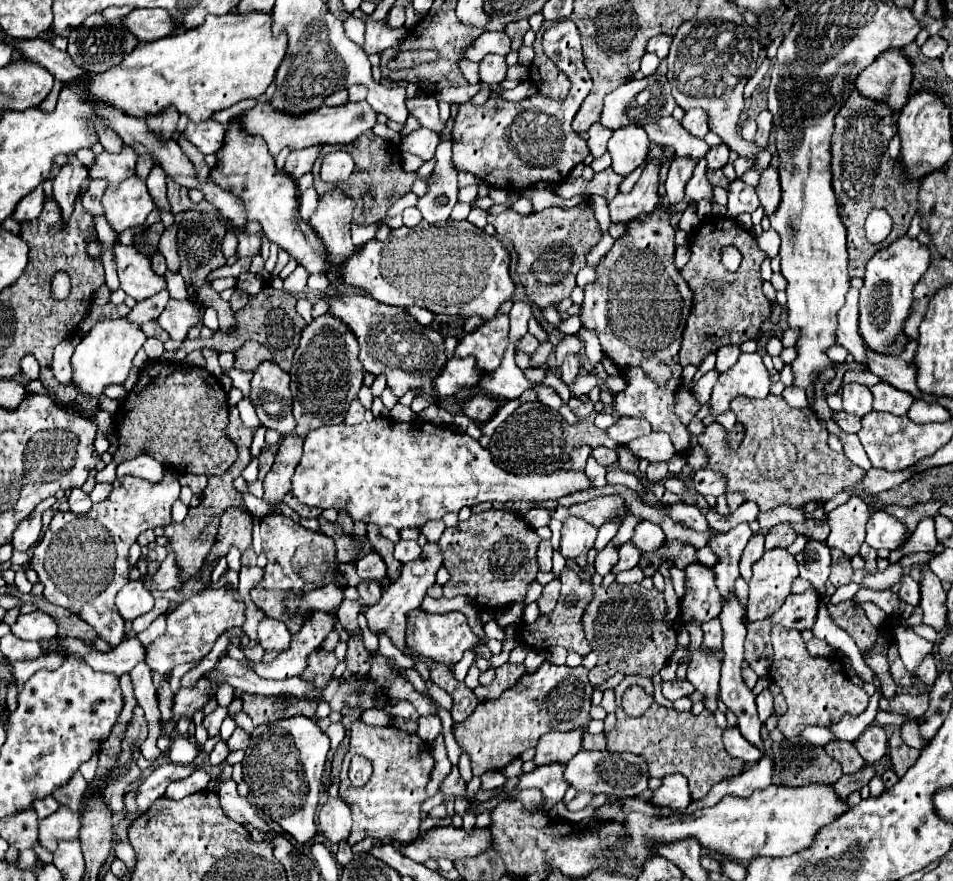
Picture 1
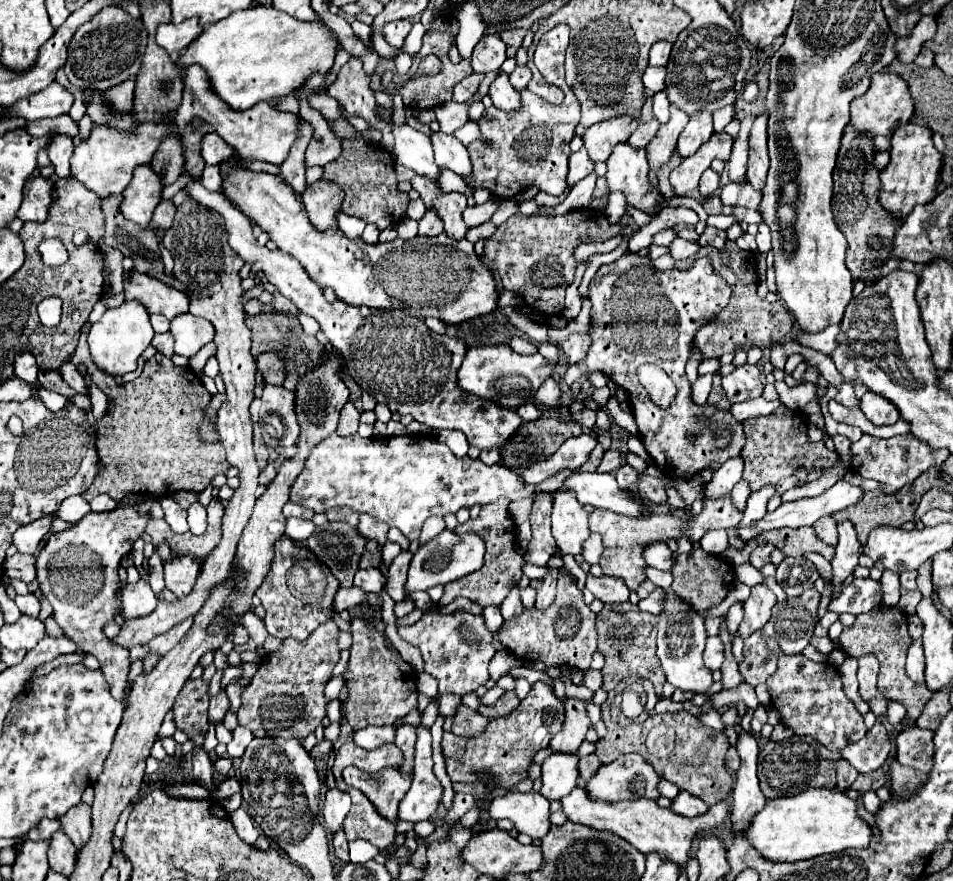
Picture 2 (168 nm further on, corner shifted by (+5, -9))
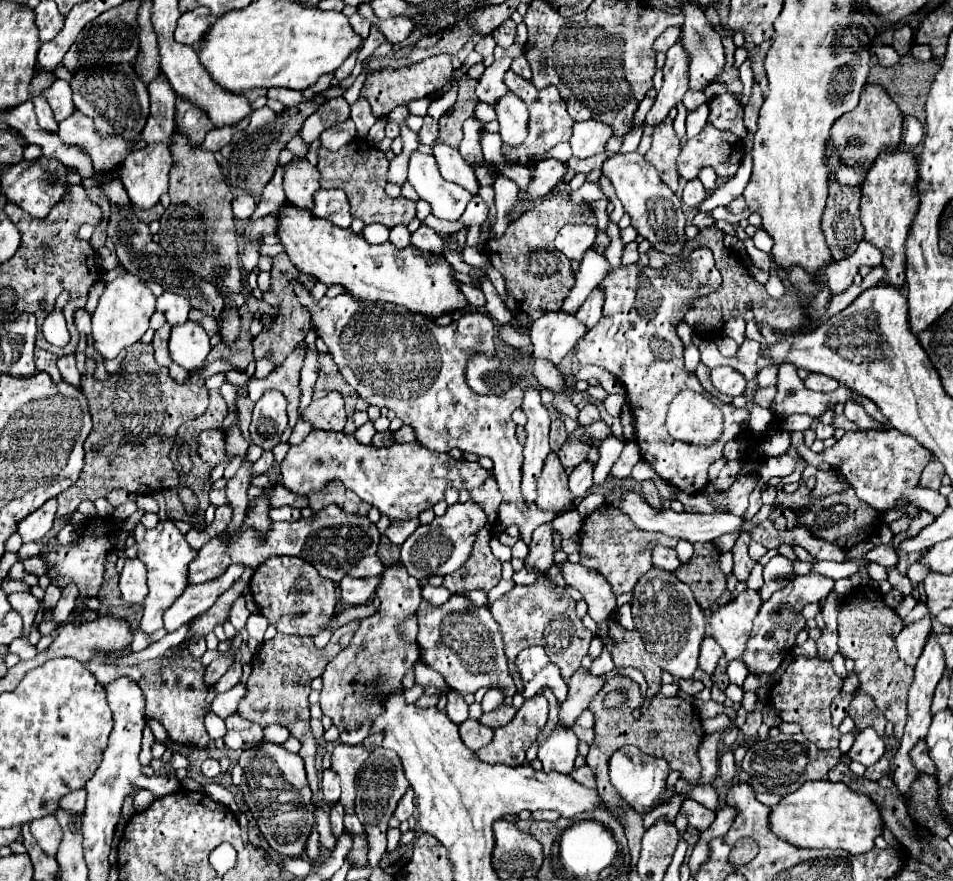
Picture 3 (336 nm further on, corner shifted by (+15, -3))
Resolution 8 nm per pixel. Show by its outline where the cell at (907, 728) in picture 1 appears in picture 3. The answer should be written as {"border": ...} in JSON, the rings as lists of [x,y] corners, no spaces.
{"border":[[[920,739],[920,741],[912,747],[912,751],[910,751],[910,761],[912,761],[912,765],[914,765],[918,771],[922,771],[922,773],[928,773],[928,775],[934,775],[934,773],[936,773],[936,767],[932,765],[932,759],[928,757],[928,745],[926,745],[924,739]]]}

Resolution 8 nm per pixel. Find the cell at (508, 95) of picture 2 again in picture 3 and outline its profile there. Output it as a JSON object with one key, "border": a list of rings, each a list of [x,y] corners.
{"border":[[[506,93],[494,103],[494,111],[500,123],[500,137],[502,143],[518,145],[526,137],[526,123],[528,123],[528,109],[516,93]]]}

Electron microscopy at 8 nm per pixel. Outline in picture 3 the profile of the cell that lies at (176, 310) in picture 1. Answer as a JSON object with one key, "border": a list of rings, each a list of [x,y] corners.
{"border":[[[186,321],[174,325],[168,339],[168,351],[174,363],[182,365],[186,371],[200,367],[210,353],[210,341],[206,331],[196,321]]]}

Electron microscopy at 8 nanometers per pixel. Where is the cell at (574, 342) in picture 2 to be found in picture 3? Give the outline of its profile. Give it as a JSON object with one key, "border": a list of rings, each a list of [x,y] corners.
{"border":[[[594,289],[594,293],[588,295],[588,299],[574,313],[574,317],[578,321],[582,321],[588,329],[592,329],[600,321],[600,317],[602,317],[602,303],[604,303],[604,293],[600,289]]]}

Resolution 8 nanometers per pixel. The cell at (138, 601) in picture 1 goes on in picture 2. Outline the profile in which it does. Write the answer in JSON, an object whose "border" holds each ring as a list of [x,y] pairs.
{"border":[[[138,579],[136,583],[128,583],[122,591],[122,615],[126,619],[130,617],[144,617],[148,613],[154,611],[154,607],[158,605],[158,599],[154,595],[154,591],[150,589],[146,579]]]}

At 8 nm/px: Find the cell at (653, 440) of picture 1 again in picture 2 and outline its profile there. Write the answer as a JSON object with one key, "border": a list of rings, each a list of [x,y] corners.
{"border":[[[606,451],[600,465],[598,465],[598,473],[608,473],[608,471],[616,471],[620,465],[626,463],[626,457],[620,455],[618,451]]]}

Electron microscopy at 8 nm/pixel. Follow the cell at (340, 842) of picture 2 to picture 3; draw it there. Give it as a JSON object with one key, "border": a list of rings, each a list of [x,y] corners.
{"border":[[[336,803],[336,805],[330,809],[330,825],[332,825],[332,833],[342,833],[342,831],[344,831],[342,817],[344,817],[344,809],[340,809],[340,805]]]}

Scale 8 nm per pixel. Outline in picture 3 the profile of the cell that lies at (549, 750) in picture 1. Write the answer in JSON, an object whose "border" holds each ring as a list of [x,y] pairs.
{"border":[[[578,669],[568,681],[568,697],[560,705],[558,725],[572,727],[580,717],[580,713],[588,709],[590,701],[602,689],[602,685],[604,685],[602,677],[592,677],[588,669]]]}

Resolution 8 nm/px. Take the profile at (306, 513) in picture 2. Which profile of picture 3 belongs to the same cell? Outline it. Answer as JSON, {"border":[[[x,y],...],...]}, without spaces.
{"border":[[[276,485],[274,491],[270,493],[270,505],[272,507],[296,507],[296,509],[304,509],[308,507],[308,499],[306,497],[296,497],[294,493],[288,493],[288,489],[284,489],[284,485]]]}

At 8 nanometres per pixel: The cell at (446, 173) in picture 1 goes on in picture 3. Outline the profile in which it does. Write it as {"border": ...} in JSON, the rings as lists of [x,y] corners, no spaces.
{"border":[[[422,225],[422,227],[418,227],[412,233],[412,245],[416,249],[420,249],[420,251],[436,251],[436,253],[442,253],[442,239],[428,225]]]}

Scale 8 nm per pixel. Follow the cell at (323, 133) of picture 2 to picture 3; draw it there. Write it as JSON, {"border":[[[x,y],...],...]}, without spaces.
{"border":[[[352,119],[344,121],[340,125],[334,125],[326,131],[322,131],[322,135],[320,135],[320,143],[328,151],[336,151],[336,149],[344,147],[348,141],[354,141],[354,139],[356,139],[356,129],[352,125]]]}

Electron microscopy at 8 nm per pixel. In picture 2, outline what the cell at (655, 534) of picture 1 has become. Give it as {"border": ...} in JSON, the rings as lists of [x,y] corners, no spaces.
{"border":[[[652,543],[650,547],[644,549],[644,559],[650,567],[660,569],[660,571],[670,571],[674,565],[672,551],[668,549],[666,543]]]}

